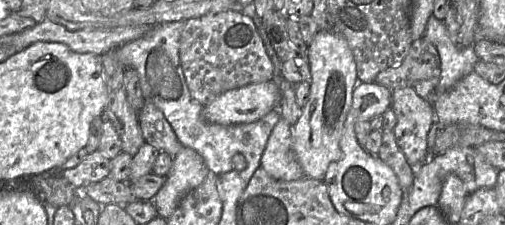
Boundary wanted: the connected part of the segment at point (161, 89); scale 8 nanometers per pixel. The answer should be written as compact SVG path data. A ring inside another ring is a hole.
M183 20L156 24L143 37L115 49L114 56L124 68L133 68L138 72L144 99L154 103L182 145L199 153L211 172L217 175L232 171L232 157L236 153L243 154L246 168L239 175L247 185L260 167L270 134L281 118L280 103L277 108L250 123L221 125L208 122L203 116L204 106L191 96L180 61L180 38L184 25Z

